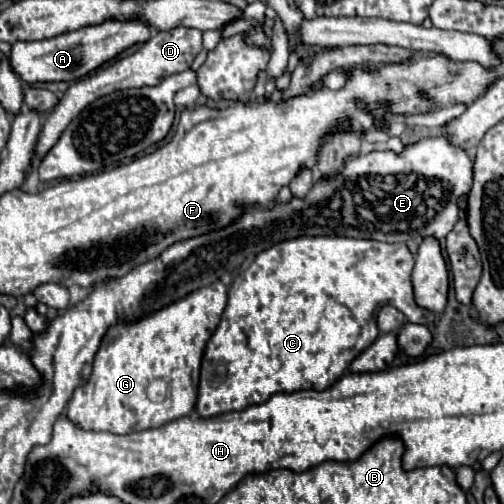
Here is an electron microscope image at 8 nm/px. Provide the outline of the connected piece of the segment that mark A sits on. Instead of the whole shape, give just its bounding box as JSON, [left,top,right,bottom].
[11,21,149,83]

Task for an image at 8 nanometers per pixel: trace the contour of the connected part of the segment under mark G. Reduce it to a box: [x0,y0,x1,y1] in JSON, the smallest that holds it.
[67,281,227,435]

